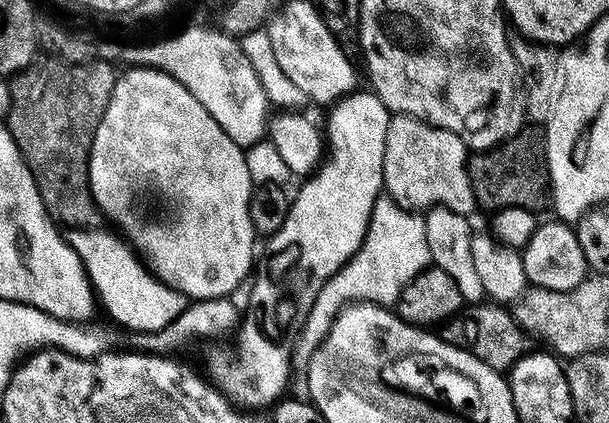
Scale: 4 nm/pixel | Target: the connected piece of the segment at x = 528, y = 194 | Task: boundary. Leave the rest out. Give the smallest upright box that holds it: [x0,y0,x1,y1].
[468,126,550,213]

